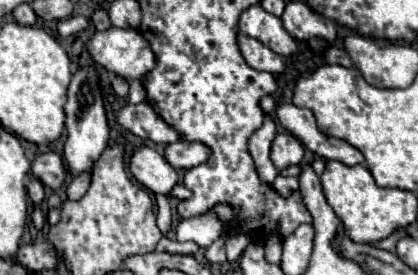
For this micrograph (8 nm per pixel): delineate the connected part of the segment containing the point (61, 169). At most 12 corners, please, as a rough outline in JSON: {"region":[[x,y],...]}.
{"region":[[45,152],[33,160],[31,172],[57,190],[65,176],[59,154]]}

